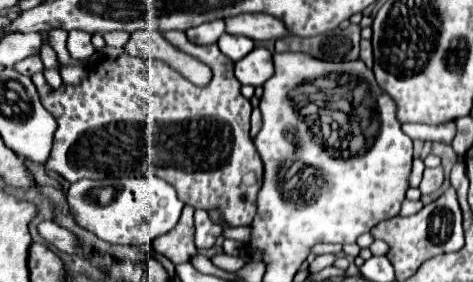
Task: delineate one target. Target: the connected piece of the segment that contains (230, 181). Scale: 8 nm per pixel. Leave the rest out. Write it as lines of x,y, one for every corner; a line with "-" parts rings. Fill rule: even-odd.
170,30
170,32
164,32
164,38
174,44
176,48
180,48
182,52
198,58
200,62
208,64
214,72
212,80
208,86
200,88
200,86
192,86
186,78
182,78
178,72
174,72
172,68
168,68
164,62
146,62
142,58
132,58
132,56
126,56
126,54
120,54
116,58
102,58
98,60
96,64
92,62
86,70
88,70
88,78
84,78
84,82
80,82
80,86
68,86
68,84
62,84
60,88
56,90
50,90
46,96
42,96
42,106
56,118
58,122
58,130
54,134
54,146
52,146
52,152
50,152
50,158
46,162
46,170
52,170
56,174
60,174
62,178
66,178
68,182
78,182
82,178
92,178
92,180
100,180
100,178
124,178
124,176
148,176
148,174
156,174
158,178
164,178
168,180
168,184
172,184
178,192
178,198
188,204
188,206
194,206
194,208
204,208
206,212
210,210
218,210
222,220
234,228
234,226
248,226
256,214
256,194
262,186
262,160
252,144
252,138
250,138
250,112
252,112
252,104
250,100
246,100
242,94
240,94
240,82
236,80
234,76
234,62
230,58
226,58
220,48
216,44
208,44
208,46
198,46
198,44
192,44
184,32
178,32
178,30

